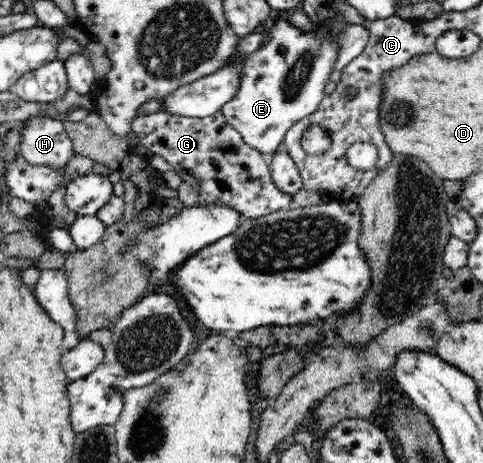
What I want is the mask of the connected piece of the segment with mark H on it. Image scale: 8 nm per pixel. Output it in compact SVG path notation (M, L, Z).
M34 116L23 122L21 129L21 143L19 143L20 155L31 165L46 165L51 170L57 170L65 174L69 159L75 154L73 151L73 142L67 136L63 118L53 120L49 117Z

